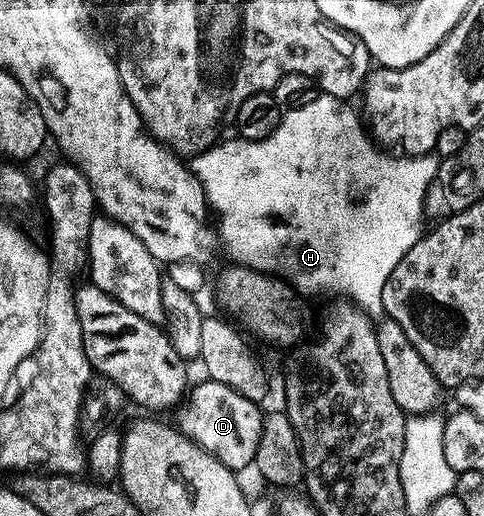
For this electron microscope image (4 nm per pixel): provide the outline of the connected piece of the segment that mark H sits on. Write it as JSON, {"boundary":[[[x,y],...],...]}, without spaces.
{"boundary":[[[320,93],[314,103],[289,108],[278,122],[278,127],[268,137],[263,139],[233,137],[234,139],[228,140],[227,143],[219,141],[208,150],[193,156],[188,166],[200,181],[202,191],[206,194],[209,210],[218,214],[218,231],[222,234],[222,243],[226,246],[227,253],[234,258],[231,260],[235,264],[263,271],[266,275],[276,275],[279,279],[286,280],[303,297],[318,295],[321,291],[332,291],[334,295],[340,294],[357,303],[367,315],[378,317],[383,314],[382,294],[392,269],[400,265],[404,253],[408,253],[408,249],[412,249],[412,245],[416,245],[416,241],[424,234],[422,201],[426,196],[428,185],[436,177],[440,159],[434,153],[411,155],[401,157],[402,159],[397,159],[394,153],[383,153],[372,142],[359,112],[357,115],[350,106],[351,104],[345,99],[337,99]]]}

